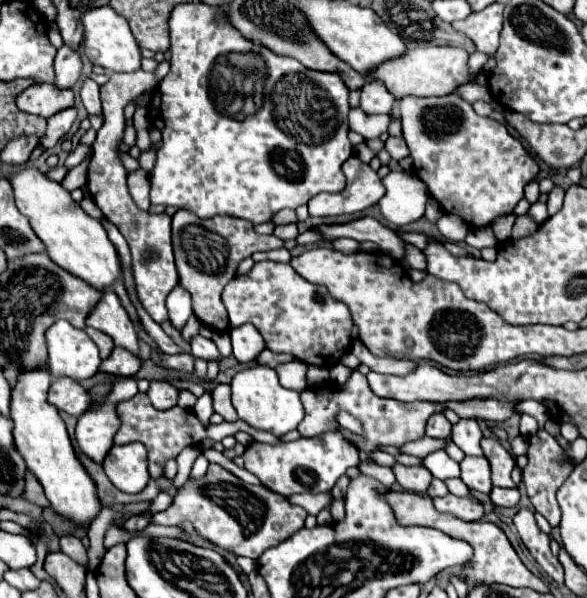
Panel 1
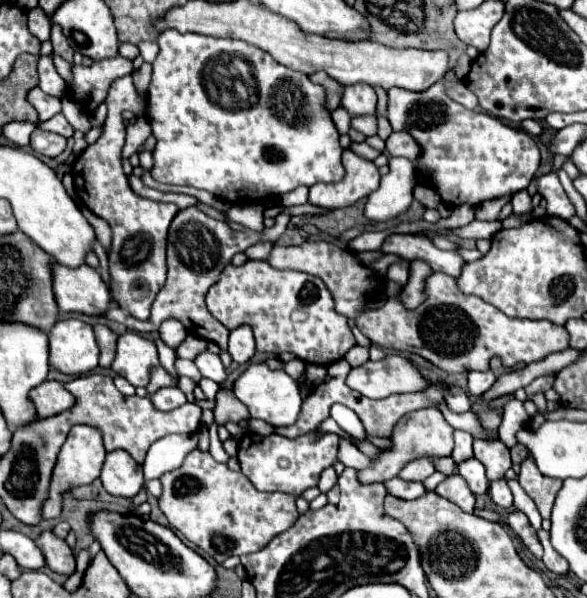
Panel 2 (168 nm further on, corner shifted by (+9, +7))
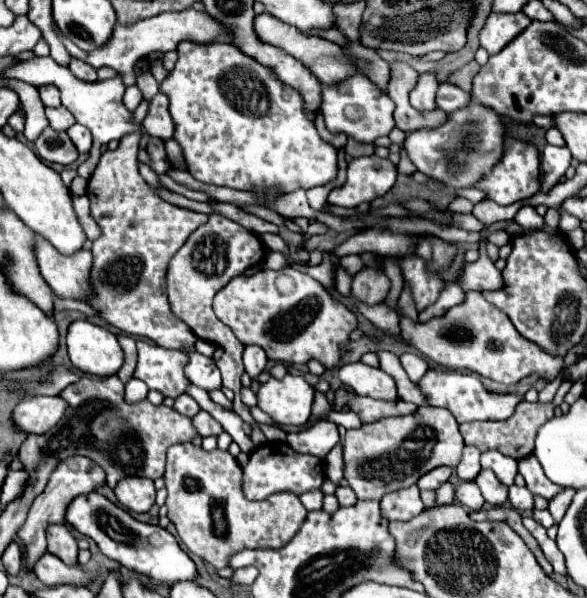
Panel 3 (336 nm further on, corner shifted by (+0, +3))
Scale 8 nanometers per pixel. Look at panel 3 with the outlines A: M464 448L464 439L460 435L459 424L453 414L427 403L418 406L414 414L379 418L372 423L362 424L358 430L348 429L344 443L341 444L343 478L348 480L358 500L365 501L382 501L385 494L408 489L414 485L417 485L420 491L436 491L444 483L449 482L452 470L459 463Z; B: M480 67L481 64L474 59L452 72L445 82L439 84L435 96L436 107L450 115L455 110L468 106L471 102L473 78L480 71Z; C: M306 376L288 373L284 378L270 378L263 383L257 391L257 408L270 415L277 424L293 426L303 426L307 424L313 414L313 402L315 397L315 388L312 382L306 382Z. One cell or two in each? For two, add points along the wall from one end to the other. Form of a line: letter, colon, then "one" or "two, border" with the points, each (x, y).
A: two, border (452, 469), (447, 465), (434, 467), (427, 471), (416, 482), (417, 484)
B: two, border (445, 82), (453, 83), (470, 93)
C: one

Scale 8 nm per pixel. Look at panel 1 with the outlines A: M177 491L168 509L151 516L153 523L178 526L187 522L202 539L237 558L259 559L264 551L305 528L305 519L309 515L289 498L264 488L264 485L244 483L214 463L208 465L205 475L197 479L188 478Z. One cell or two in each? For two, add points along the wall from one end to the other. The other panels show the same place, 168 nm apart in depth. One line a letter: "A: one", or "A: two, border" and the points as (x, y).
A: one

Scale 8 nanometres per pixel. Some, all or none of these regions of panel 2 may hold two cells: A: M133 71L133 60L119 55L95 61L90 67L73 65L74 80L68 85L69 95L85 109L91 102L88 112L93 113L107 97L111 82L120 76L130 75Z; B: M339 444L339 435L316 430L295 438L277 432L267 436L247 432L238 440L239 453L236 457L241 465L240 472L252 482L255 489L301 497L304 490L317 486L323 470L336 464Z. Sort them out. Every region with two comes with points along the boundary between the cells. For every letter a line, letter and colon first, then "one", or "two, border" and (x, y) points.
A: one
B: one

